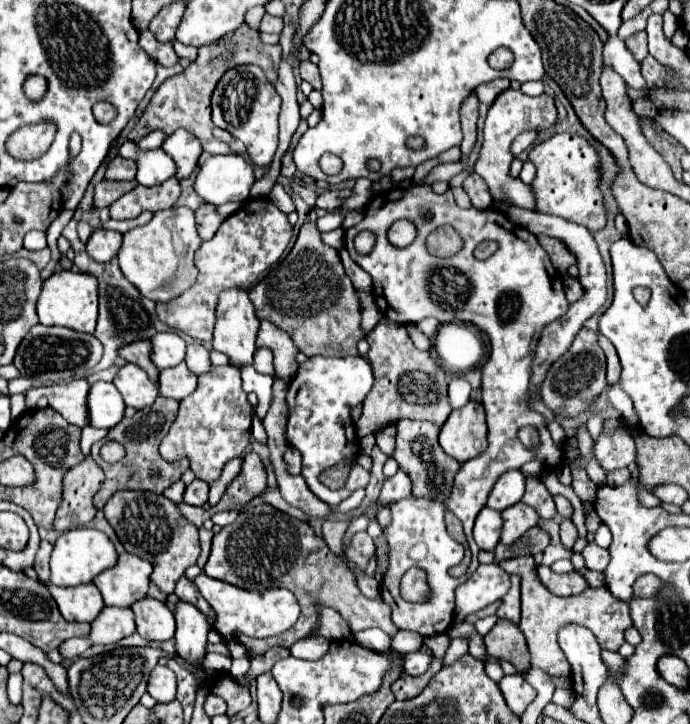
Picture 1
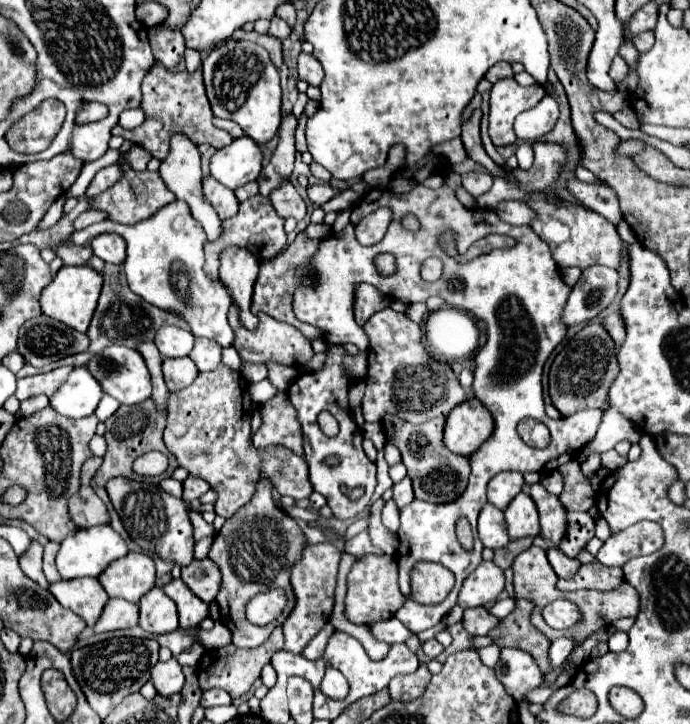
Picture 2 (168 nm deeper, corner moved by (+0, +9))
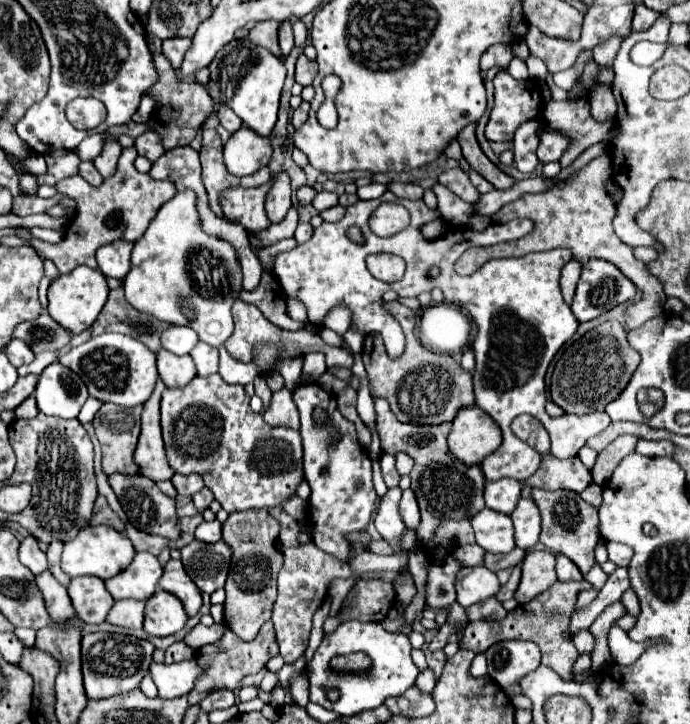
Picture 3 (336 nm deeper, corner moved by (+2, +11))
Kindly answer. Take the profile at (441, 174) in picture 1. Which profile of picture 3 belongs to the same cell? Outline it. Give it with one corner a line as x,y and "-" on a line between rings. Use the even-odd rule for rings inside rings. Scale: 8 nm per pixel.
501,72
493,78
495,104
487,122
485,136
493,142
513,140
517,124
539,116
543,98
541,90
531,80
515,80
511,74

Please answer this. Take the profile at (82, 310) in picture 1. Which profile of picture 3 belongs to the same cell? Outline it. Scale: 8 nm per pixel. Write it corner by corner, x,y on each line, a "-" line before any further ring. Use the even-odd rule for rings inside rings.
77,266
73,272
61,274
57,280
51,282
51,286
49,286
49,308
47,310
49,310
51,318
57,324
61,324
65,330
79,334
79,332
93,326
93,320
97,320
101,308
105,306
107,296
109,296
107,278
99,270

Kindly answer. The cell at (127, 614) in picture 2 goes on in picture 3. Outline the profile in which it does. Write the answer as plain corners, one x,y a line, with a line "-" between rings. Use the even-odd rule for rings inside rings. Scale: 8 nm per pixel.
117,600
111,608
107,622
123,628
143,628
145,602
139,600

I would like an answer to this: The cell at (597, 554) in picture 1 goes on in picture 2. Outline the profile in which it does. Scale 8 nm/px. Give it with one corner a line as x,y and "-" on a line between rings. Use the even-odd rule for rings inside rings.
637,522
631,528
613,534
597,552
597,560
605,566
623,566
629,558
645,556
663,546
661,526
655,522

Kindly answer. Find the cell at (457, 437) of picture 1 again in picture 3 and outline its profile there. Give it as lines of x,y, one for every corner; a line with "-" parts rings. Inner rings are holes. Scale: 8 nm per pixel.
477,406
461,408
453,420
449,448
463,464
477,464
501,446
501,430
489,414

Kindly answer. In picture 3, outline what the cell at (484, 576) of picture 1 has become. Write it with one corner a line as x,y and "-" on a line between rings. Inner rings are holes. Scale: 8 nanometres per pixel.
485,566
463,568
455,580
455,592
457,602
467,608
495,596
499,592
499,578

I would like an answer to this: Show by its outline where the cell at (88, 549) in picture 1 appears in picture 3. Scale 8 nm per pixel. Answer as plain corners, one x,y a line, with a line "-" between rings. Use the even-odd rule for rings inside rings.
87,526
77,534
77,538
73,538
71,542
65,544
61,568
71,578
97,576
101,580
107,580
107,578
121,574
125,570
125,566
129,566
133,562
133,556
135,556
135,548
125,534
121,534
109,526

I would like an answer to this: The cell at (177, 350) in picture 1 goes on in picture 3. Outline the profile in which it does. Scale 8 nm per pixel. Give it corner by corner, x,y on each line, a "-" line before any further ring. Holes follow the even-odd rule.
169,326
165,332
163,332
163,348
177,354
177,356
185,356
189,354
195,344
199,342
197,334
191,330
191,328
185,328
185,326

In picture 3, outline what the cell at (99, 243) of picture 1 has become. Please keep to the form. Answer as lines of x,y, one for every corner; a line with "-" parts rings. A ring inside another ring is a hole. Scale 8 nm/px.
121,240
101,246
97,250
99,270
109,278
123,280
125,274
129,274
129,268
131,268
131,262
129,262
131,248
133,248
133,244
127,244
127,242
121,242

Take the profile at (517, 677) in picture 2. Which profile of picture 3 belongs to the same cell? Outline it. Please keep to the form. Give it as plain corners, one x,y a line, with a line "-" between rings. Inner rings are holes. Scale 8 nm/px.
503,640
485,650
489,676
501,686
509,688
519,678
541,664
541,650
527,640

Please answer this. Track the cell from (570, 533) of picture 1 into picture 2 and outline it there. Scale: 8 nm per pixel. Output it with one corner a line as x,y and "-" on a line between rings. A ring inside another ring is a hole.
567,462
557,468
563,474
563,492
559,496
563,508
567,512
586,512
595,504
595,492
589,486
589,480
581,472
581,466
577,462

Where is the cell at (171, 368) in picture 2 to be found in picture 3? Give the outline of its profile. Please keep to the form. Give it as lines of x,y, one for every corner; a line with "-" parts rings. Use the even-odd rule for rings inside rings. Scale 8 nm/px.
167,350
157,352
157,368
159,378
167,388
181,388
197,376
191,356
177,356

